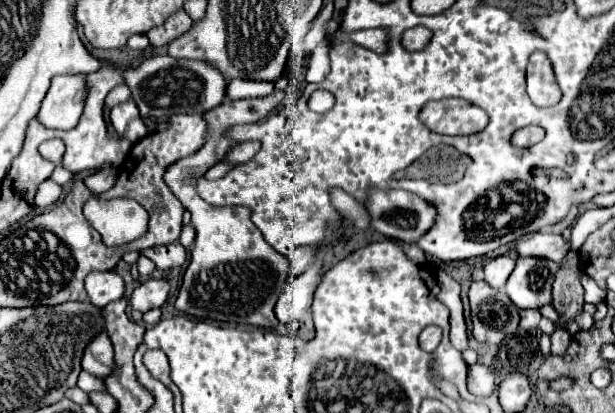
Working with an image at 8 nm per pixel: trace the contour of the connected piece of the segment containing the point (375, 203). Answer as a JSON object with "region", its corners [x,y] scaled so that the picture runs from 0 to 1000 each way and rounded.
{"region":[[[641,458],[641,462],[602,462],[602,487],[595,496],[595,506],[605,521],[605,550],[631,574],[660,584],[660,588],[676,588],[683,579],[683,569],[689,569],[689,559],[702,554],[702,540],[709,535],[709,501],[702,501],[702,492],[689,487],[686,477],[654,462],[654,458]]]}

